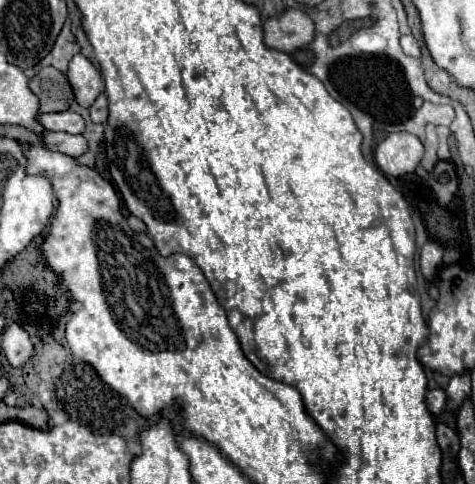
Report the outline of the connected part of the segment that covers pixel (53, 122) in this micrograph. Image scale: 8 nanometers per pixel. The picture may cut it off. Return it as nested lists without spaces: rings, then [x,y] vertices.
[[[65,111],[65,113],[41,113],[39,121],[49,131],[65,131],[65,133],[73,133],[73,135],[79,135],[79,133],[85,131],[83,117],[79,113],[73,113],[73,111]]]

